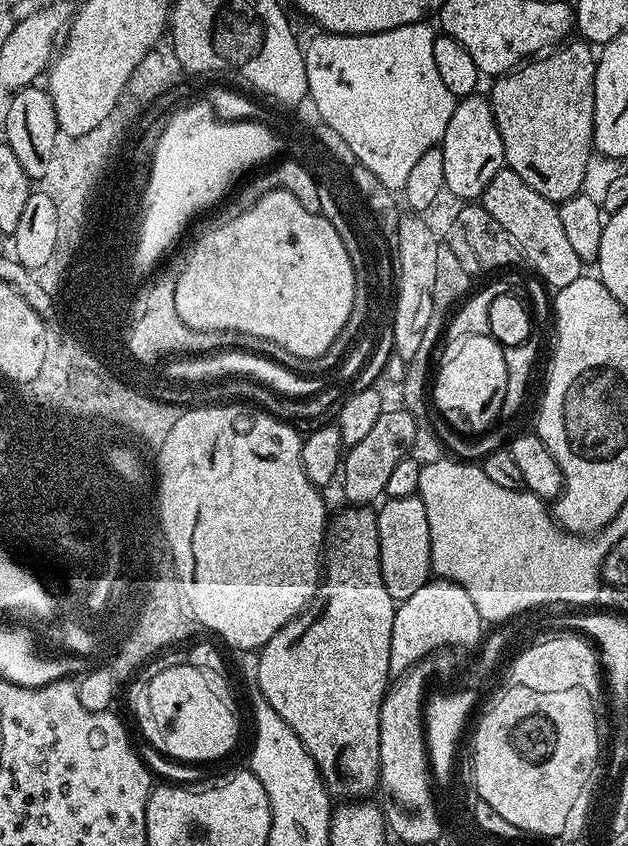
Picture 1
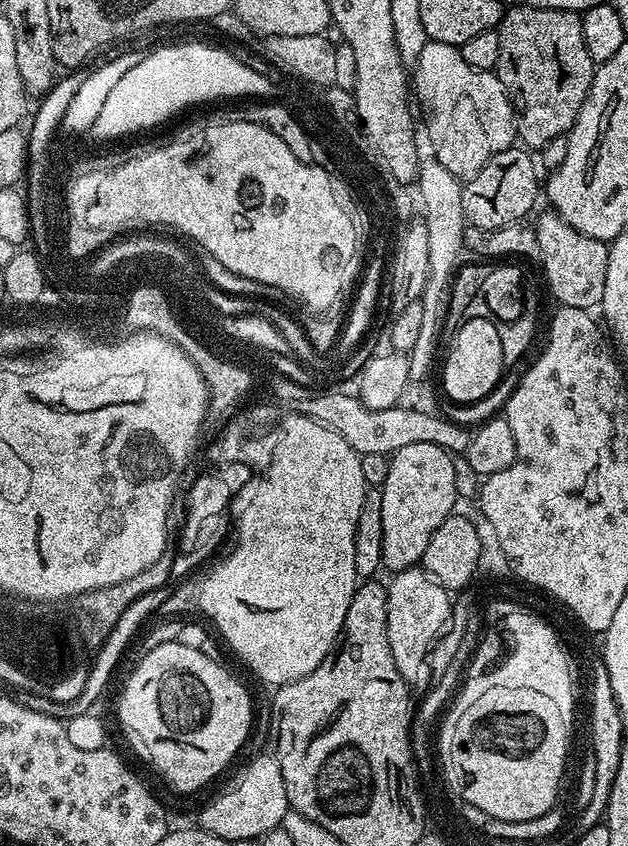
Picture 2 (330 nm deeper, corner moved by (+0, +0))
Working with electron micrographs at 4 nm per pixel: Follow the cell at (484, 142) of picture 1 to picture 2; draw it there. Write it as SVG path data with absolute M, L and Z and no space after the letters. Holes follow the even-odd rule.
M513 146L502 150L489 158L484 166L478 170L476 176L472 177L463 185L461 194L461 206L464 211L465 221L474 228L501 228L507 224L515 224L525 219L524 215L536 204L536 168L538 164L535 159L528 156L529 153L523 147Z

